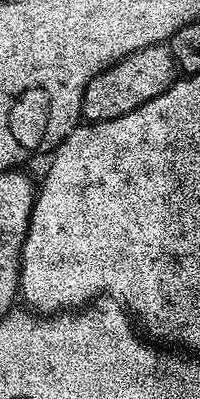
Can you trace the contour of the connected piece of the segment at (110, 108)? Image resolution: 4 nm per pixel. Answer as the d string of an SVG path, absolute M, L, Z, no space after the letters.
M166 43L137 50L126 56L124 60L112 64L105 71L98 72L85 86L82 119L94 122L121 118L121 114L129 114L129 110L137 110L137 106L157 98L157 94L165 94L165 90L175 85L176 79L175 59Z

